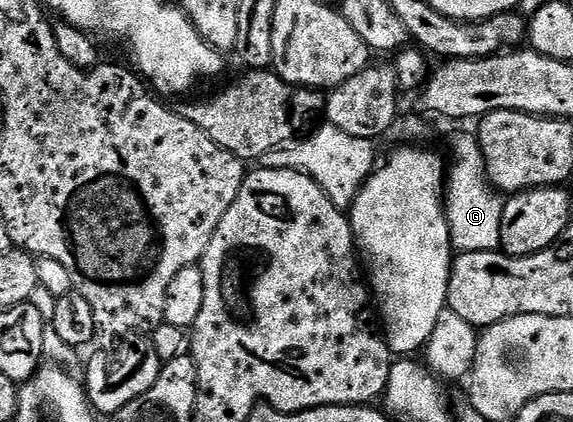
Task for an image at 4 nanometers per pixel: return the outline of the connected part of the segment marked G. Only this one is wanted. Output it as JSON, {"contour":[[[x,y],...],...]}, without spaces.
{"contour":[[[461,133],[453,141],[453,161],[451,157],[451,164],[447,169],[447,180],[445,182],[445,218],[449,224],[449,238],[453,244],[454,250],[457,253],[478,253],[479,251],[487,251],[492,253],[494,251],[500,250],[501,247],[501,224],[503,223],[503,207],[505,206],[505,201],[503,200],[502,194],[498,190],[494,189],[492,185],[489,184],[489,176],[485,173],[485,160],[483,159],[483,151],[481,150],[480,140],[476,136],[473,137],[469,133]]]}

